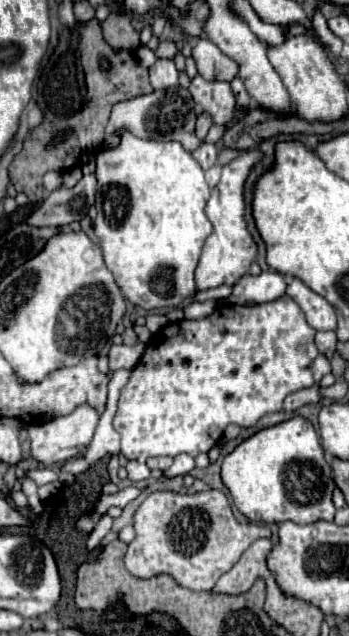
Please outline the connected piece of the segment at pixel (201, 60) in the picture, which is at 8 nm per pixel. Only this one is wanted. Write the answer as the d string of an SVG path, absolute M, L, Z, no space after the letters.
M200 38L192 46L192 58L196 62L198 74L206 80L230 82L238 74L238 64L224 56L216 44L208 38Z

